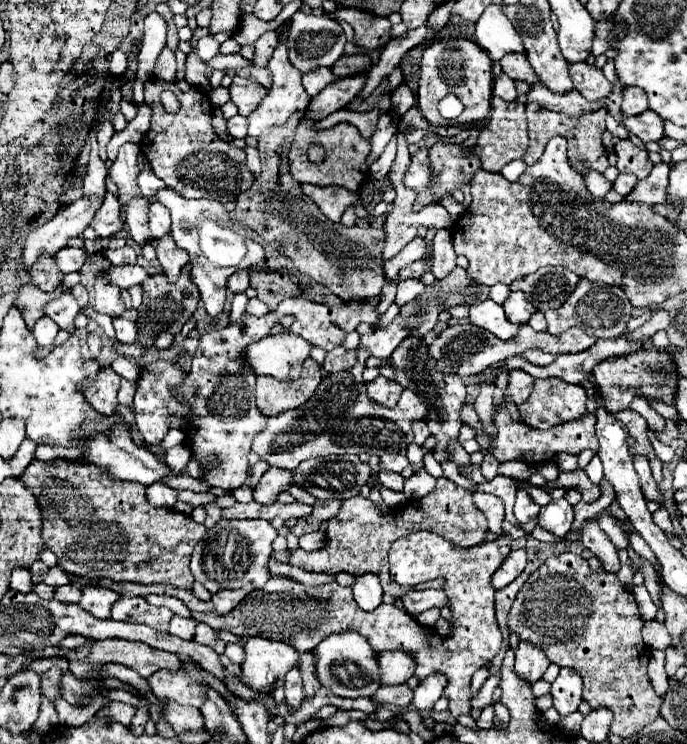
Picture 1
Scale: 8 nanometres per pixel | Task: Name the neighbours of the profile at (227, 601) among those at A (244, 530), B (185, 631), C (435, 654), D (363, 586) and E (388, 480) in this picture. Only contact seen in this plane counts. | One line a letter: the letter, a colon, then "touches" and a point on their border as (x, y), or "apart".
A: touches (229, 588)
B: apart
C: touches (234, 607)
D: apart
E: apart

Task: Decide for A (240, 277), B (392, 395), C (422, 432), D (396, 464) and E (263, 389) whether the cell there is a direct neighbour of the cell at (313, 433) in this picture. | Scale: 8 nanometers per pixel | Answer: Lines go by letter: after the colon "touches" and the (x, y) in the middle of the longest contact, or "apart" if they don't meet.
A: apart
B: touches (380, 403)
C: touches (412, 427)
D: touches (391, 451)
E: touches (298, 406)

